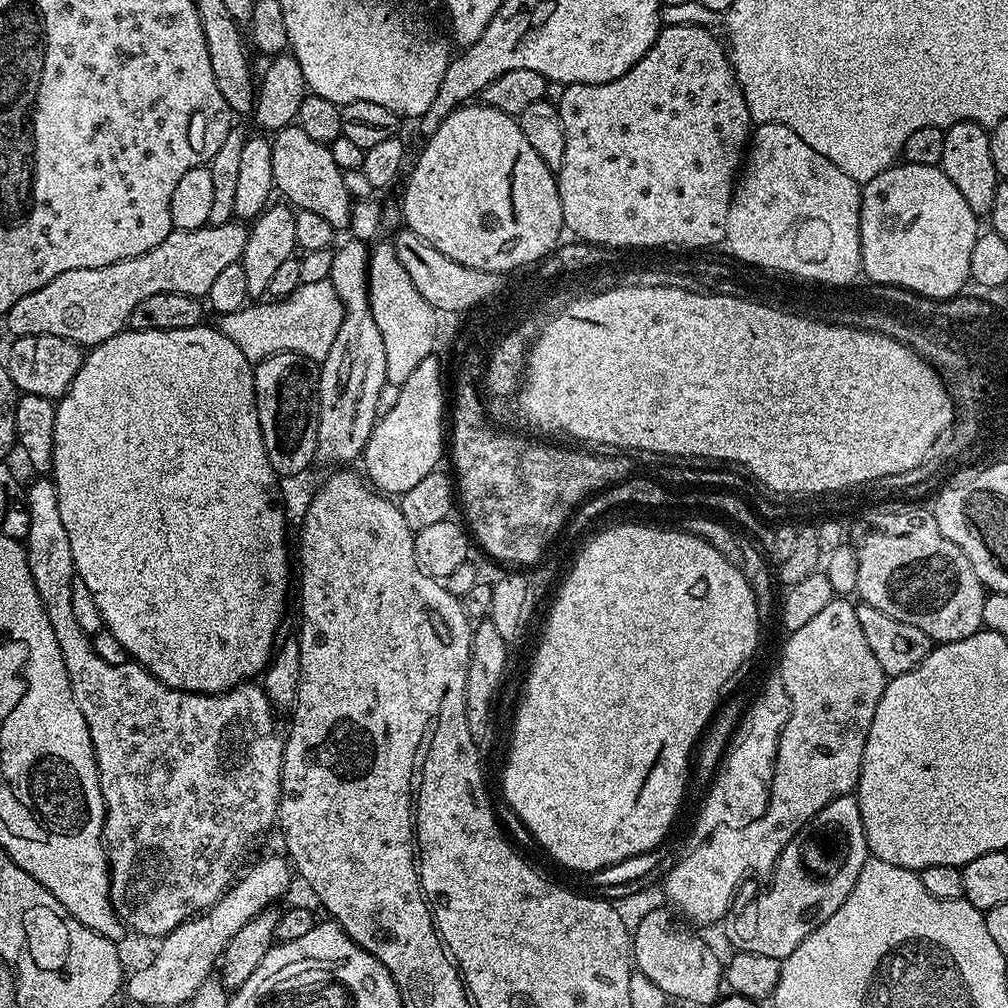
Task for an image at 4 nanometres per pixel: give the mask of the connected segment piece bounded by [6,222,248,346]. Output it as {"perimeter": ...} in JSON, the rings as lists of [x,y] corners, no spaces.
{"perimeter":[[[240,222],[205,226],[189,232],[173,231],[154,250],[114,262],[110,266],[66,270],[42,290],[18,298],[6,314],[13,337],[61,336],[81,346],[95,346],[114,338],[128,328],[130,314],[142,298],[154,294],[181,292],[197,298],[207,297],[210,286],[225,266],[237,263],[244,252],[248,228]]]}

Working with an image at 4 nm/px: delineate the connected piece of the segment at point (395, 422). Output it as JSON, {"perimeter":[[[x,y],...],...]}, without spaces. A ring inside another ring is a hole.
{"perimeter":[[[435,355],[427,356],[414,374],[406,378],[398,390],[398,402],[390,414],[380,416],[372,428],[364,447],[363,471],[373,488],[385,494],[403,494],[426,474],[437,471],[440,455],[446,452],[446,396],[444,380],[440,377],[440,364]]]}

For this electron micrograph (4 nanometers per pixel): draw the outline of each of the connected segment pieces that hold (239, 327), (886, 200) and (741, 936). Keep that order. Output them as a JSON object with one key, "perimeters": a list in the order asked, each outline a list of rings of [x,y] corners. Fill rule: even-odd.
{"perimeters":[[[[305,282],[300,285],[299,293],[291,299],[284,302],[268,302],[272,304],[264,304],[261,308],[252,308],[253,306],[245,306],[239,312],[230,312],[219,317],[218,327],[222,334],[226,334],[226,338],[230,338],[230,342],[234,342],[234,346],[238,346],[238,350],[242,350],[242,354],[246,354],[246,358],[253,362],[259,362],[265,356],[272,356],[275,352],[293,351],[299,352],[301,356],[316,358],[321,355],[322,344],[320,348],[320,288],[311,282]]],[[[897,162],[863,185],[860,193],[860,267],[863,275],[868,275],[873,285],[892,285],[928,297],[932,302],[951,300],[965,291],[964,283],[967,285],[970,280],[970,254],[982,231],[981,225],[976,224],[979,223],[974,210],[970,210],[958,186],[946,178],[940,167]]],[[[855,795],[839,796],[831,800],[826,807],[809,822],[782,850],[776,859],[776,866],[770,873],[772,881],[768,889],[760,896],[752,916],[731,917],[732,925],[728,928],[728,940],[733,949],[750,954],[766,954],[766,958],[774,958],[783,962],[818,926],[827,922],[846,902],[850,890],[858,882],[858,874],[862,874],[862,866],[870,859],[866,830],[862,826],[862,810],[860,801]]]]}

